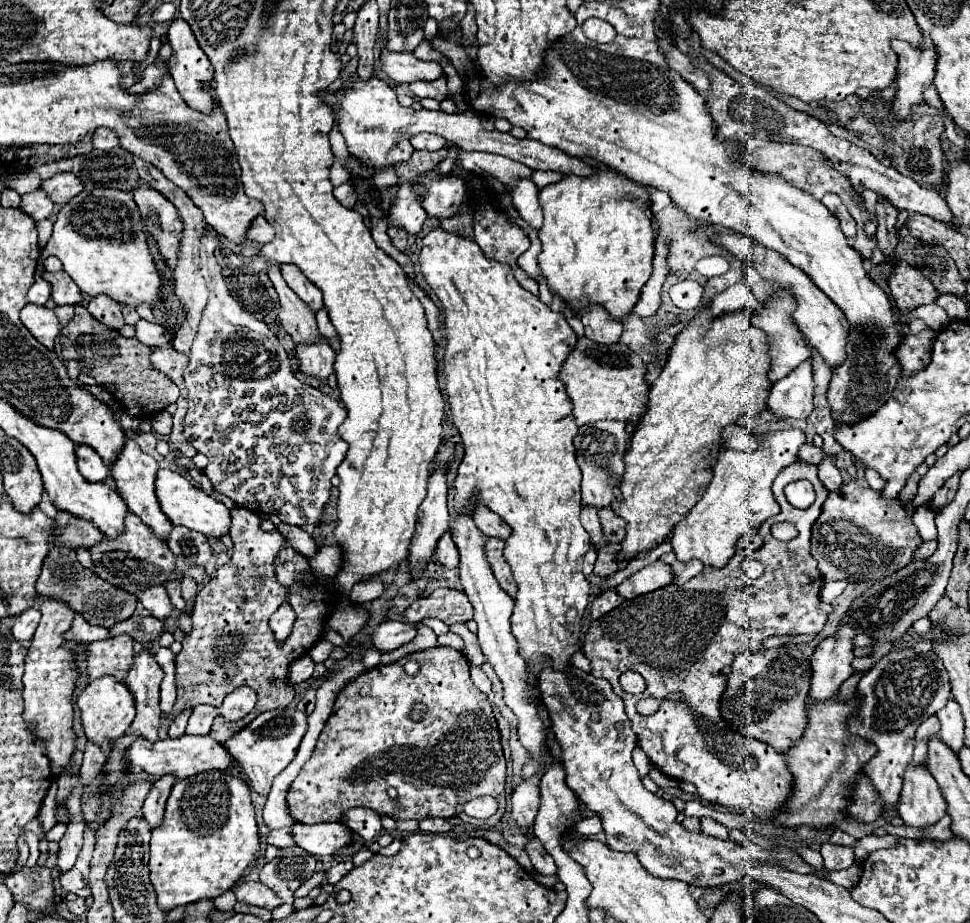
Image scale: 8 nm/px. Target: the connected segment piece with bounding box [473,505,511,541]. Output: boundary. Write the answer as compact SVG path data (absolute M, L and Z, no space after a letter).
M477 505L473 511L473 519L477 523L477 527L487 535L487 537L497 537L497 539L507 539L511 535L509 525L493 511L489 511L489 507L485 505Z

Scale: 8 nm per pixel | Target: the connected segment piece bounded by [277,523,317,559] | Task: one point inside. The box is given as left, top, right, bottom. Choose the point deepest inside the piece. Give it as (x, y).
(300, 541)

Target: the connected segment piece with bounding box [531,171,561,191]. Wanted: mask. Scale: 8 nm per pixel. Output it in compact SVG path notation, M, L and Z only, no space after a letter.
M535 171L531 179L537 183L537 189L541 191L549 183L557 183L557 179L561 179L561 173L555 173L555 171L551 171L551 173L547 173L547 171Z

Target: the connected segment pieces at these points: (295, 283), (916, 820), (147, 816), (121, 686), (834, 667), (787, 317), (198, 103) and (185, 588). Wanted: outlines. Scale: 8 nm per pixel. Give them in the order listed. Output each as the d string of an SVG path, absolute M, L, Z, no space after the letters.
M281 265L281 273L283 273L283 279L287 281L287 285L299 295L301 301L305 301L309 305L311 311L317 313L323 307L321 291L301 271L297 271L295 265Z
M907 765L897 811L911 827L935 825L947 813L937 781L925 765Z
M165 775L161 779L157 779L143 803L143 819L147 821L149 829L157 829L157 825L161 825L161 819L163 819L163 813L165 813L165 803L167 803L167 797L171 793L171 787L175 783L175 777L173 775Z
M99 677L93 679L85 691L77 697L77 707L81 711L81 723L87 739L99 747L113 743L121 735L125 735L129 723L135 717L135 703L131 691L125 687L125 683L119 683L113 677Z
M841 625L841 629L837 631L835 637L823 639L819 643L819 647L815 649L813 657L811 657L811 689L809 689L809 701L827 701L833 699L841 687L843 681L847 681L853 675L853 635L857 633L855 627L851 625Z
M783 293L783 295L773 295L773 297L769 299L769 303L765 305L765 309L763 309L759 315L753 317L753 323L755 323L759 329L763 329L763 331L769 335L769 341L771 341L771 351L769 351L769 355L771 355L771 359L773 359L773 363L771 363L771 373L769 373L769 379L771 379L771 381L779 381L779 379L787 377L799 363L811 359L811 351L809 351L809 347L807 347L801 331L799 331L799 329L795 327L795 323L793 323L793 317L791 317L793 309L795 309L793 299Z
M175 19L171 29L169 29L169 33L167 33L167 37L169 37L167 39L169 45L173 47L173 55L167 61L167 67L171 71L171 77L173 77L175 85L177 85L177 91L181 93L185 103L189 107L193 107L195 111L201 111L201 113L213 111L217 101L215 101L215 95L211 91L207 91L207 87L211 87L209 83L213 83L213 65L209 63L209 59L205 59L205 53L197 45L189 25L183 19Z
M183 577L183 581L181 581L181 597L185 601L189 601L195 595L197 595L197 583L191 577Z

